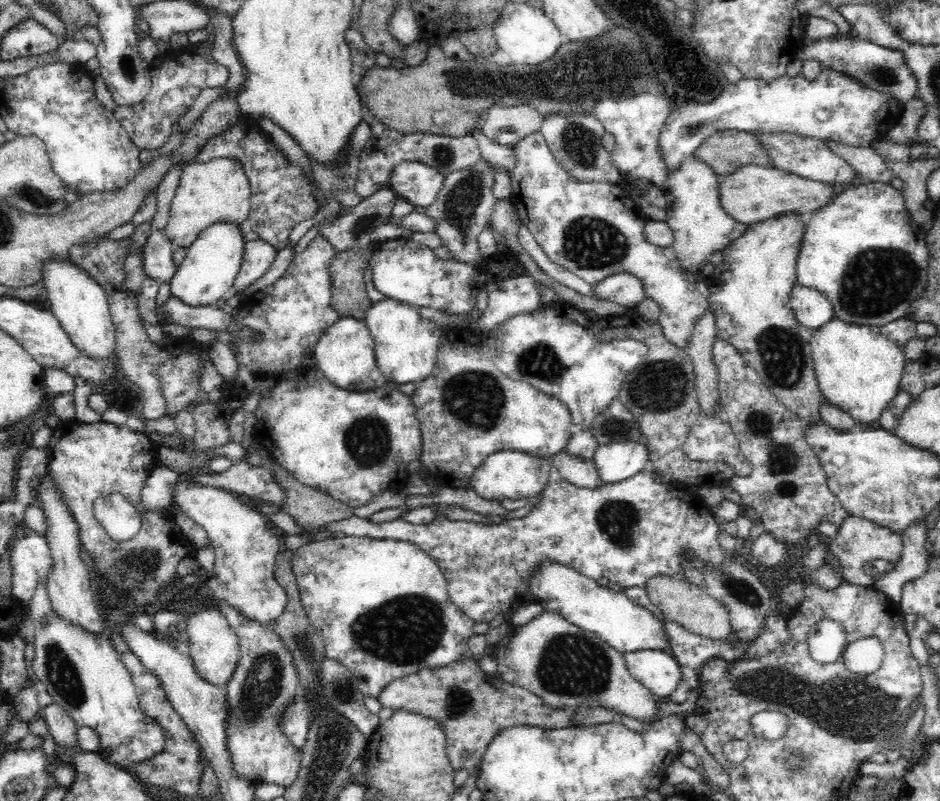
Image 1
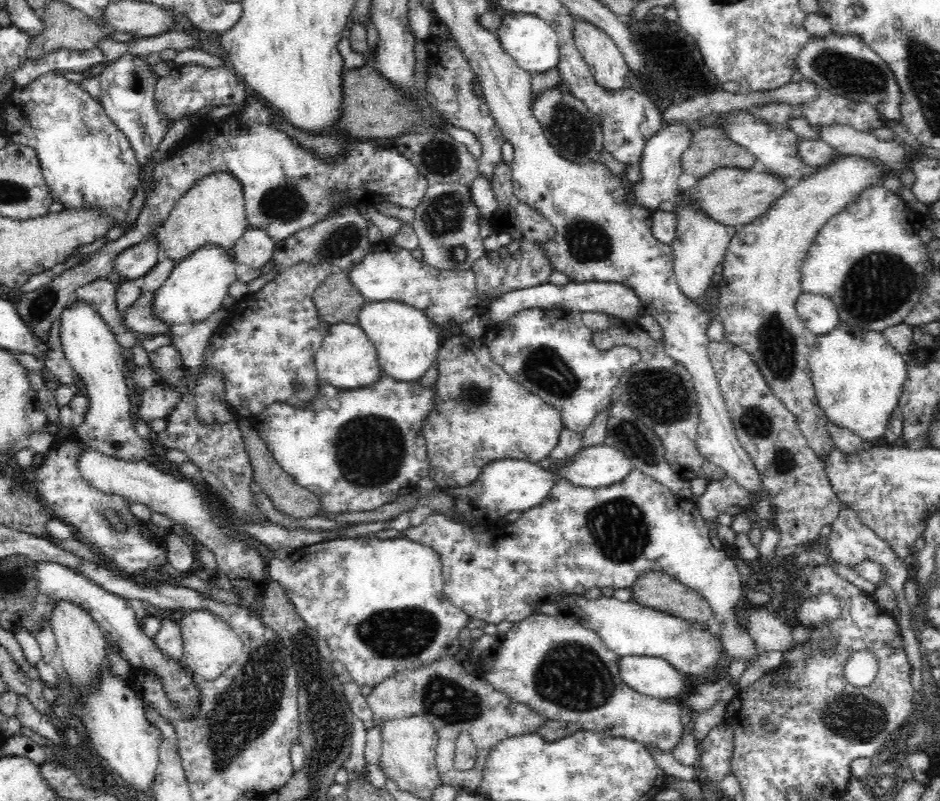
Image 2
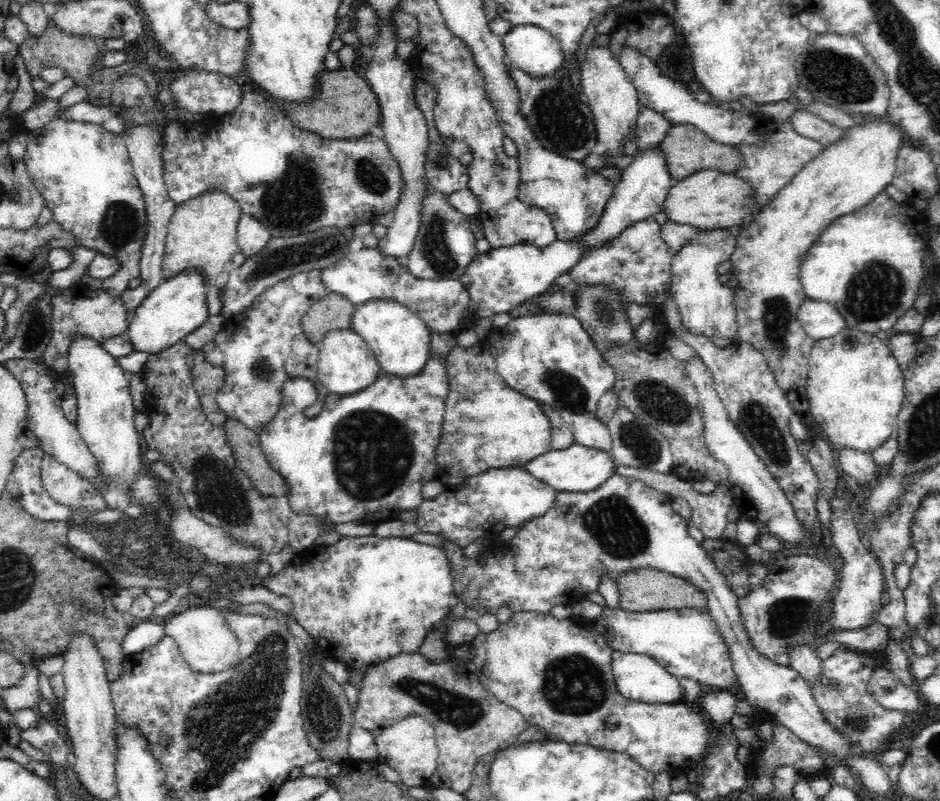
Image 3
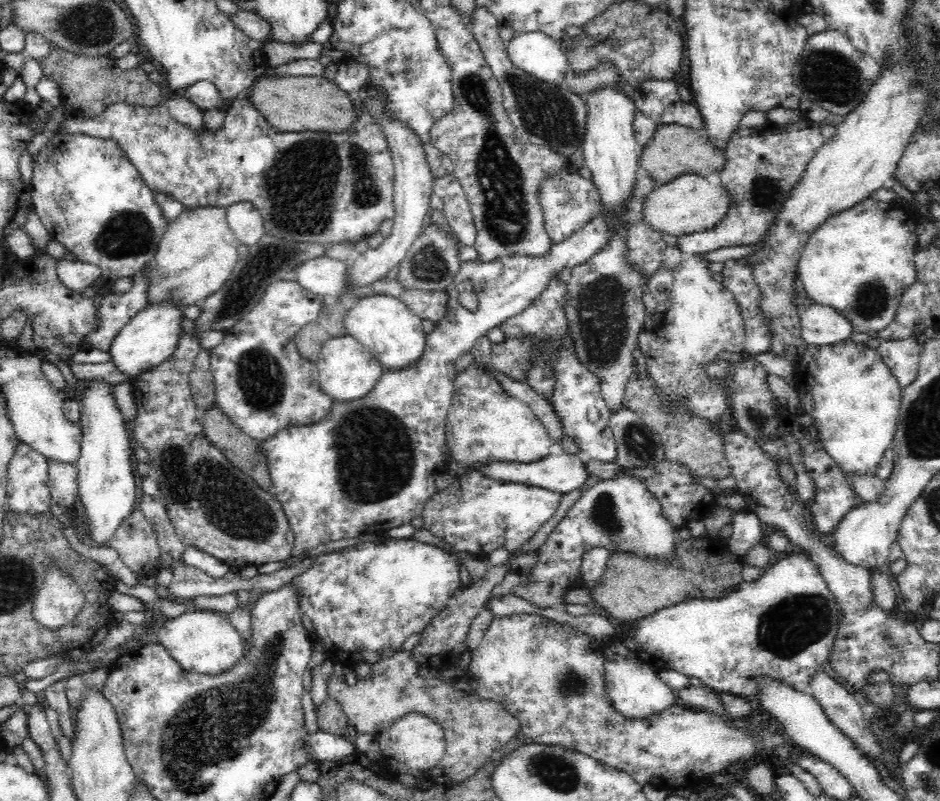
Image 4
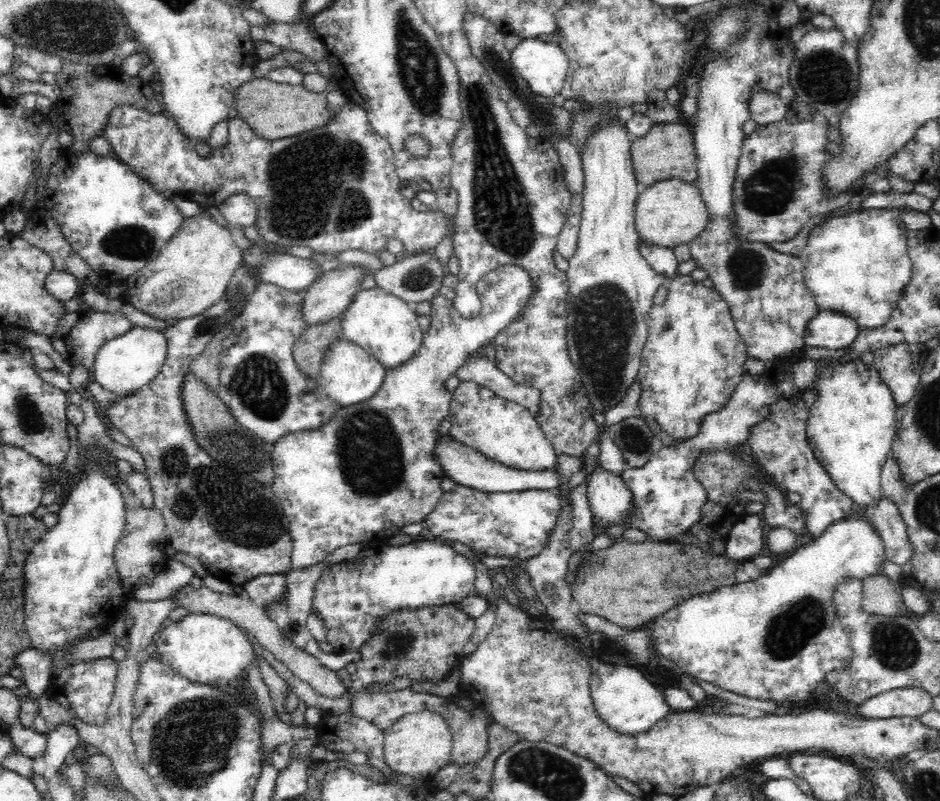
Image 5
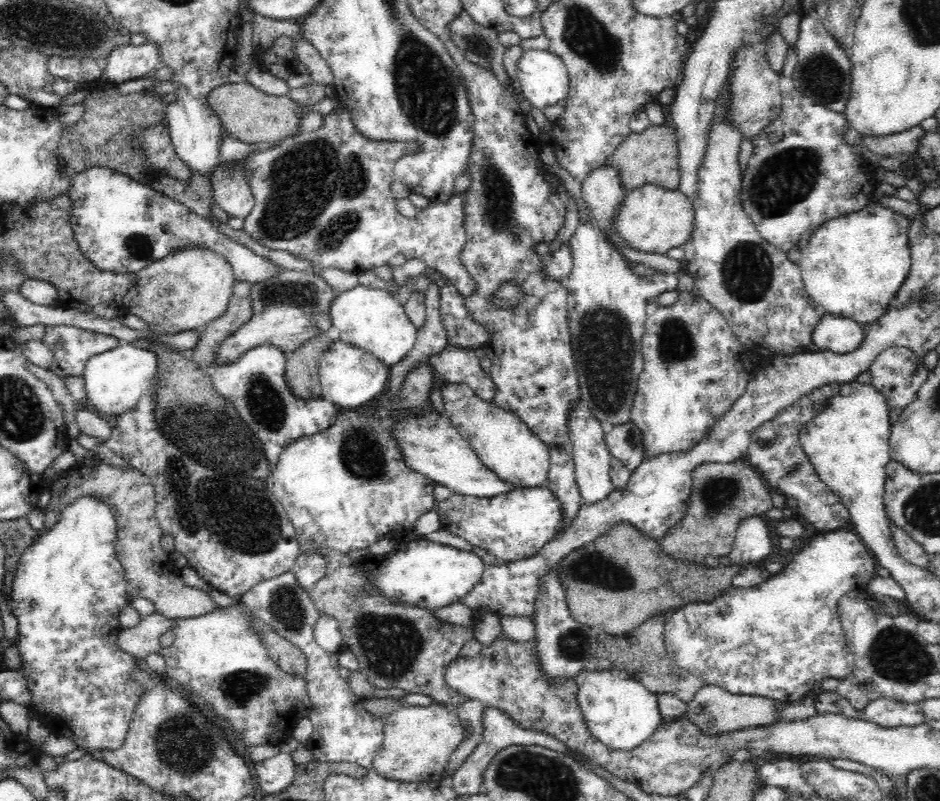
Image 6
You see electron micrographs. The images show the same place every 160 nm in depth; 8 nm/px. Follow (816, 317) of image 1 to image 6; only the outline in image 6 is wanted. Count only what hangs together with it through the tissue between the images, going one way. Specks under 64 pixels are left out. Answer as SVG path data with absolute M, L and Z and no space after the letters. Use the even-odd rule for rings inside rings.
M824 314L813 333L813 344L822 351L846 354L862 345L864 326L851 318Z

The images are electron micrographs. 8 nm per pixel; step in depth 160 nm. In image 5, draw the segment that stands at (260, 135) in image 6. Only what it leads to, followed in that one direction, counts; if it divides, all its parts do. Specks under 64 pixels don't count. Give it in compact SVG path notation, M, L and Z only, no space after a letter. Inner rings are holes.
M266 77L252 78L241 84L233 108L256 134L266 139L297 135L327 125L333 120L326 92L310 92L301 84L272 82Z

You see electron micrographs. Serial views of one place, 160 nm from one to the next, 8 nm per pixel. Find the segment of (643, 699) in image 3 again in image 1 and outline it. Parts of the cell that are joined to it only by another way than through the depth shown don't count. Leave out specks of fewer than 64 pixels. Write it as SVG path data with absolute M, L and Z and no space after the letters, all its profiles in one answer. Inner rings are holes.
M634 650L626 652L625 666L633 678L654 697L667 699L681 682L681 666L670 652L664 650Z

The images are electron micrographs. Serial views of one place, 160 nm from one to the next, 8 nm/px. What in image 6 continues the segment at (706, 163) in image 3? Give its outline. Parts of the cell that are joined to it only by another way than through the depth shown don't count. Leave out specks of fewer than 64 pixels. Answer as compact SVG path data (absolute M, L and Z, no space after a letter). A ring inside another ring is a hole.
M668 124L662 126L650 125L639 133L630 133L605 160L617 167L621 177L621 185L626 190L634 190L646 184L665 187L666 190L678 189L681 182L677 135Z

